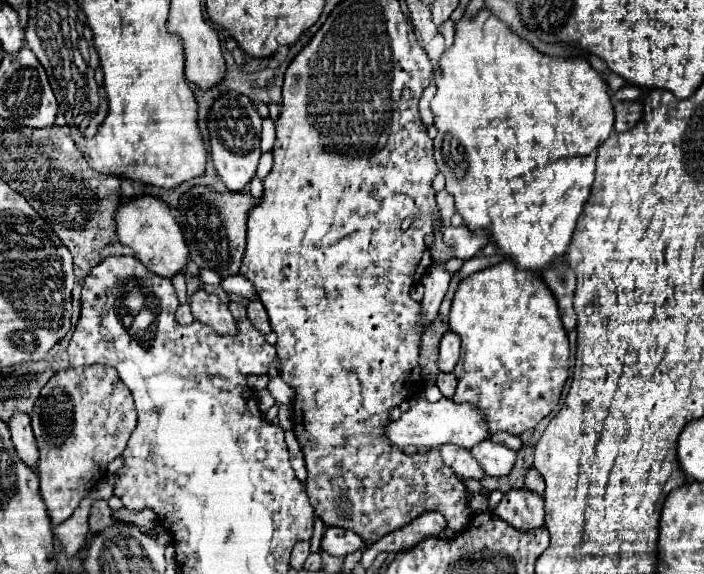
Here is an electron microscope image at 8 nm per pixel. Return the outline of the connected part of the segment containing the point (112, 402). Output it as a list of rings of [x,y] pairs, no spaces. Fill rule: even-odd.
[[[108,365],[60,369],[40,391],[32,411],[32,429],[40,451],[36,465],[40,495],[52,525],[60,525],[106,477],[108,463],[124,451],[130,433],[136,429],[134,399]]]

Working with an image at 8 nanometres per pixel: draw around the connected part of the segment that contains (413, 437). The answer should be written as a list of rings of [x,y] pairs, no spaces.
[[[420,393],[418,397],[410,399],[410,409],[404,411],[400,419],[388,421],[388,425],[384,427],[384,435],[400,451],[408,445],[434,449],[444,443],[454,443],[458,447],[470,449],[488,437],[488,425],[482,419],[482,413],[474,411],[470,403],[454,403],[452,399],[446,399],[446,397],[442,397],[438,403],[430,403],[426,395]]]

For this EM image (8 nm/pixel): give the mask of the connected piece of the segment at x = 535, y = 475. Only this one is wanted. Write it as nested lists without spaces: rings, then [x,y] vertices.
[[[534,467],[528,469],[528,473],[526,473],[526,489],[534,491],[538,495],[544,493],[544,479],[542,479],[542,475]]]

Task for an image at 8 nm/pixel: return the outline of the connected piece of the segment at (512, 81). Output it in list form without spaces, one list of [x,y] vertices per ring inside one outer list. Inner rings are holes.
[[[480,9],[480,13],[474,19],[462,17],[456,25],[456,39],[450,49],[446,49],[438,61],[442,67],[442,77],[436,79],[438,93],[432,99],[432,113],[434,113],[434,125],[438,129],[438,135],[434,139],[434,159],[438,165],[438,171],[446,177],[446,191],[456,201],[456,213],[462,215],[464,225],[470,231],[484,229],[490,233],[490,241],[498,247],[502,255],[508,255],[512,263],[526,271],[546,271],[554,265],[556,259],[566,255],[566,249],[570,245],[576,221],[582,213],[584,203],[590,197],[592,183],[594,183],[594,167],[598,157],[598,147],[608,139],[610,131],[614,129],[614,109],[608,95],[608,87],[602,81],[602,77],[590,67],[586,59],[562,59],[562,57],[548,57],[538,51],[534,51],[524,39],[520,39],[506,23],[496,19],[488,9]]]

